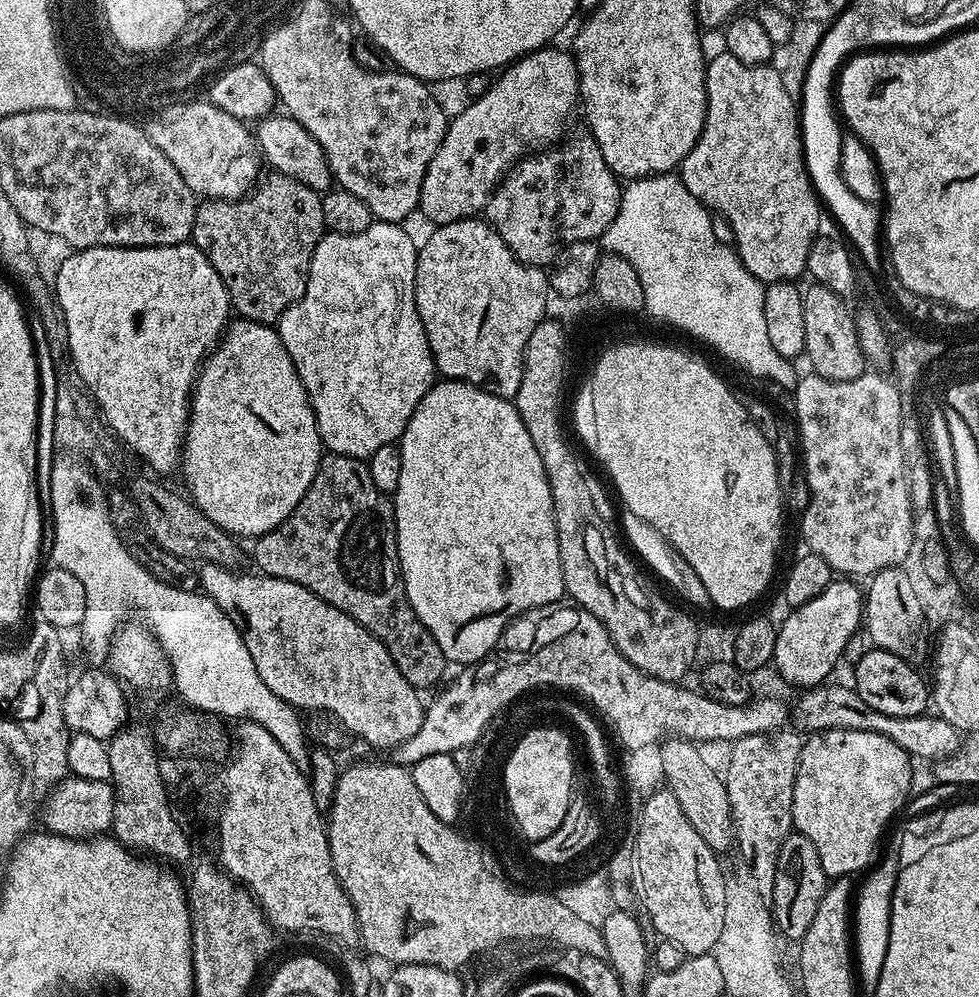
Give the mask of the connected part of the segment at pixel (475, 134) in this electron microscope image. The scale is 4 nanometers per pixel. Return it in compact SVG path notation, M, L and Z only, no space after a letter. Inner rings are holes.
M556 46L537 48L513 60L473 104L449 119L446 134L426 166L420 191L419 210L437 226L483 213L493 192L525 155L524 136L533 136L540 150L561 139L560 124L566 123L572 107L581 103L580 71L571 51L552 47Z

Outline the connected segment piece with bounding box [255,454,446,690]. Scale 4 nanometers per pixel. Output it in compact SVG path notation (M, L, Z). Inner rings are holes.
M335 454L321 455L320 465L314 474L314 482L310 482L306 494L302 494L302 502L298 502L298 506L294 506L292 513L282 521L279 528L270 530L266 535L259 537L259 539L255 541L255 544L256 564L260 567L257 569L259 569L263 575L282 578L286 582L294 582L298 586L310 590L318 598L322 598L327 604L337 608L342 614L354 618L354 622L361 624L371 636L379 638L382 642L382 646L386 646L390 658L394 658L398 670L402 670L402 678L406 678L406 682L410 682L412 688L417 690L432 688L443 678L446 661L444 659L442 646L438 646L438 642L434 642L434 634L430 634L430 630L426 630L424 623L414 614L414 610L410 606L410 602L404 593L404 579L400 576L400 559L398 558L398 546L396 545L396 509L393 501L389 499L386 493L382 490L378 490L378 486L374 486L374 478L370 478L368 465L361 457L337 456Z

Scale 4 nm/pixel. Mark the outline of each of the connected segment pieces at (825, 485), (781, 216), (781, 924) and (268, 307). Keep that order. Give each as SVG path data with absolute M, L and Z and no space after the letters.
M866 370L858 378L854 378L850 382L834 382L833 380L827 380L821 376L815 374L807 374L808 376L801 375L796 381L796 387L794 389L794 395L796 395L796 424L800 427L800 440L798 436L798 444L802 449L802 476L808 479L808 509L804 512L804 517L800 520L800 532L804 535L804 544L811 555L817 556L825 560L828 565L831 566L833 573L839 574L844 578L857 578L856 576L864 576L864 578L871 578L876 572L886 570L887 568L894 567L896 565L901 565L904 563L904 559L912 552L912 547L914 545L914 533L912 531L912 517L914 515L912 510L912 499L910 498L910 490L908 489L908 470L904 463L904 456L900 453L901 448L901 437L902 430L898 427L896 418L904 410L901 406L900 400L882 400L882 398L899 398L899 394L894 394L894 396L878 396L878 378L881 373L876 370Z
M724 50L720 56L713 60L707 61L704 77L706 78L706 94L708 95L708 109L704 119L704 129L698 138L698 142L690 150L690 154L686 154L686 158L680 163L678 169L680 181L684 183L686 190L690 190L690 194L694 194L694 198L698 198L704 203L705 208L727 220L730 227L732 227L734 251L746 266L746 270L750 270L750 274L754 274L756 280L765 286L777 284L783 280L795 281L797 279L795 276L801 275L803 277L805 275L810 246L818 239L819 232L816 231L820 228L820 212L822 213L821 201L818 199L816 190L812 186L812 180L808 176L808 167L804 165L804 142L800 134L797 101L787 93L785 86L782 84L782 78L774 67L768 64L738 62L738 58L731 56L727 50Z
M793 830L782 842L770 897L771 917L782 936L784 934L792 942L804 937L806 930L810 930L810 922L814 922L814 914L818 914L818 906L829 883L830 878L822 870L822 862L818 862L818 850L814 850L808 839Z
M281 172L265 175L248 195L240 200L204 200L194 214L191 243L208 254L228 291L233 309L245 320L272 324L291 304L298 302L306 290L310 258L326 229L322 218L321 193L310 190Z

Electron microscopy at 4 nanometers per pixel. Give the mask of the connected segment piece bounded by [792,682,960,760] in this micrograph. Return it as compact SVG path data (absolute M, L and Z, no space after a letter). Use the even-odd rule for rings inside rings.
M830 682L823 685L817 685L815 688L809 688L804 693L800 694L798 704L792 712L793 727L804 734L821 732L825 729L850 729L850 730L866 730L867 732L880 733L883 736L888 736L896 745L902 746L904 752L907 752L911 757L918 760L941 760L948 756L955 755L960 745L959 731L950 726L948 722L935 714L921 714L919 716L892 716L882 714L881 711L876 711L872 707L866 705L862 701L861 696L853 687L849 685L841 685L835 682Z

